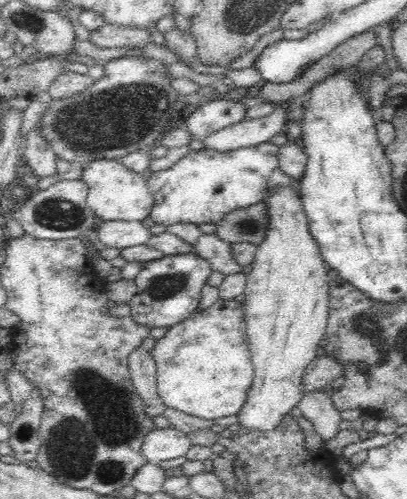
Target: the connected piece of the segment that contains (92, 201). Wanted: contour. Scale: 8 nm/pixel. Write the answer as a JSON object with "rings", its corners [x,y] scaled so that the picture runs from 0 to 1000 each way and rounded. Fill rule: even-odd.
{"rings":[[[243,317],[209,331],[204,361],[216,373],[214,415],[229,425],[241,445],[334,443],[349,447],[366,437],[381,411],[364,377],[364,361],[351,353],[312,343],[295,321]]]}

